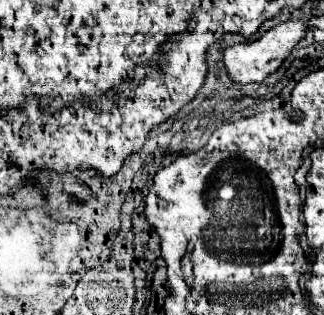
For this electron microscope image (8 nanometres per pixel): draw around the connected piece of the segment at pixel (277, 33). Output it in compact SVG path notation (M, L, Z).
M284 22L274 28L270 28L262 38L234 44L226 50L222 50L222 60L226 66L226 72L234 84L250 84L250 82L262 82L270 72L278 70L282 60L290 54L290 50L298 44L298 40L304 36L304 22Z

